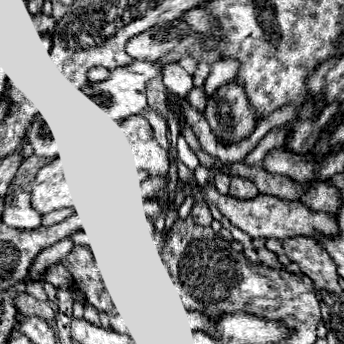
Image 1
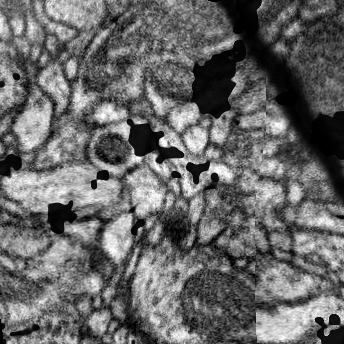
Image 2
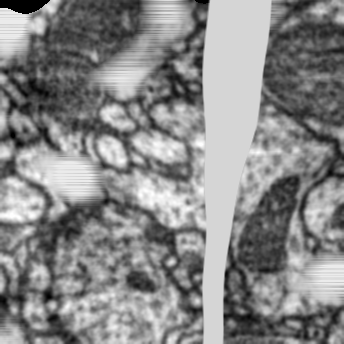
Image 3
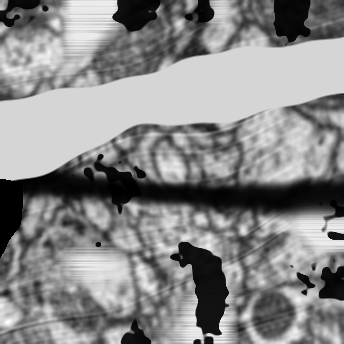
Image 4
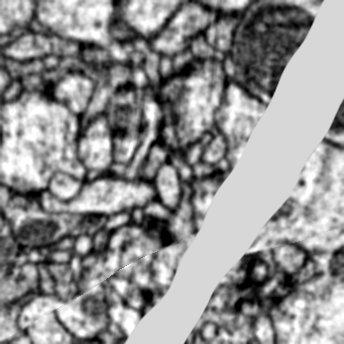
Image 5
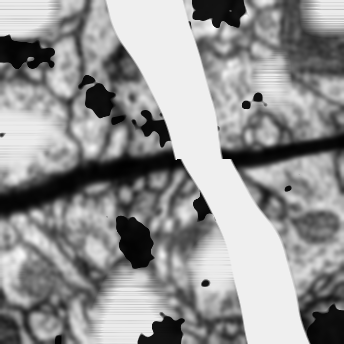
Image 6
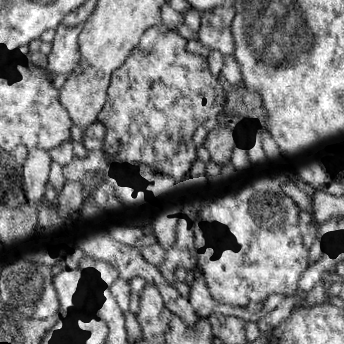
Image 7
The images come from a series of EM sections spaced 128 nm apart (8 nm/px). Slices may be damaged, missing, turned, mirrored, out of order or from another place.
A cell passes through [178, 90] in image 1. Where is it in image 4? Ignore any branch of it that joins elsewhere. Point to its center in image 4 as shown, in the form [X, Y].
[171, 163]

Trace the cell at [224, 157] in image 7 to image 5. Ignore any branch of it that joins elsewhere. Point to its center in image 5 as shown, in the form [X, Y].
[215, 150]

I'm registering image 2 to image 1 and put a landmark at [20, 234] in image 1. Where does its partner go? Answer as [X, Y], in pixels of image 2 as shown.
[109, 250]

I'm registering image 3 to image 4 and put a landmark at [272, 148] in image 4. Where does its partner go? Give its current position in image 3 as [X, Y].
[261, 144]

